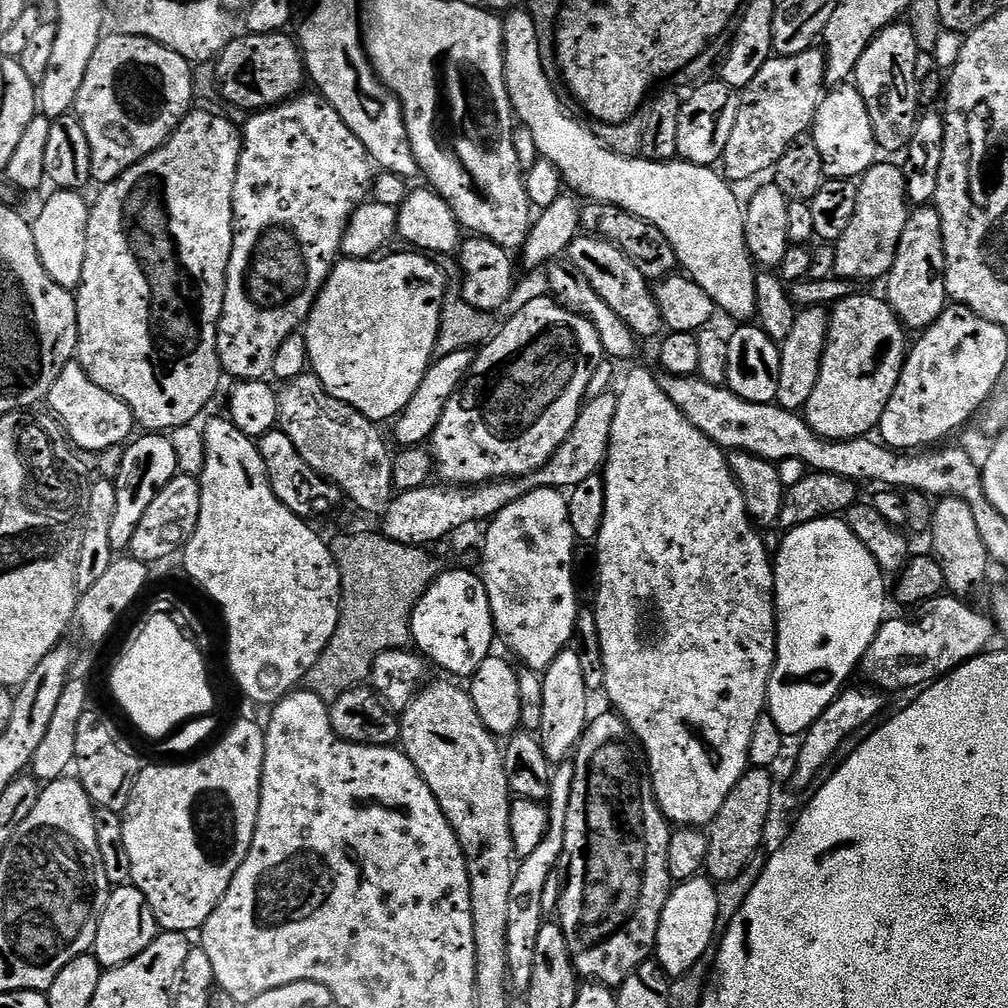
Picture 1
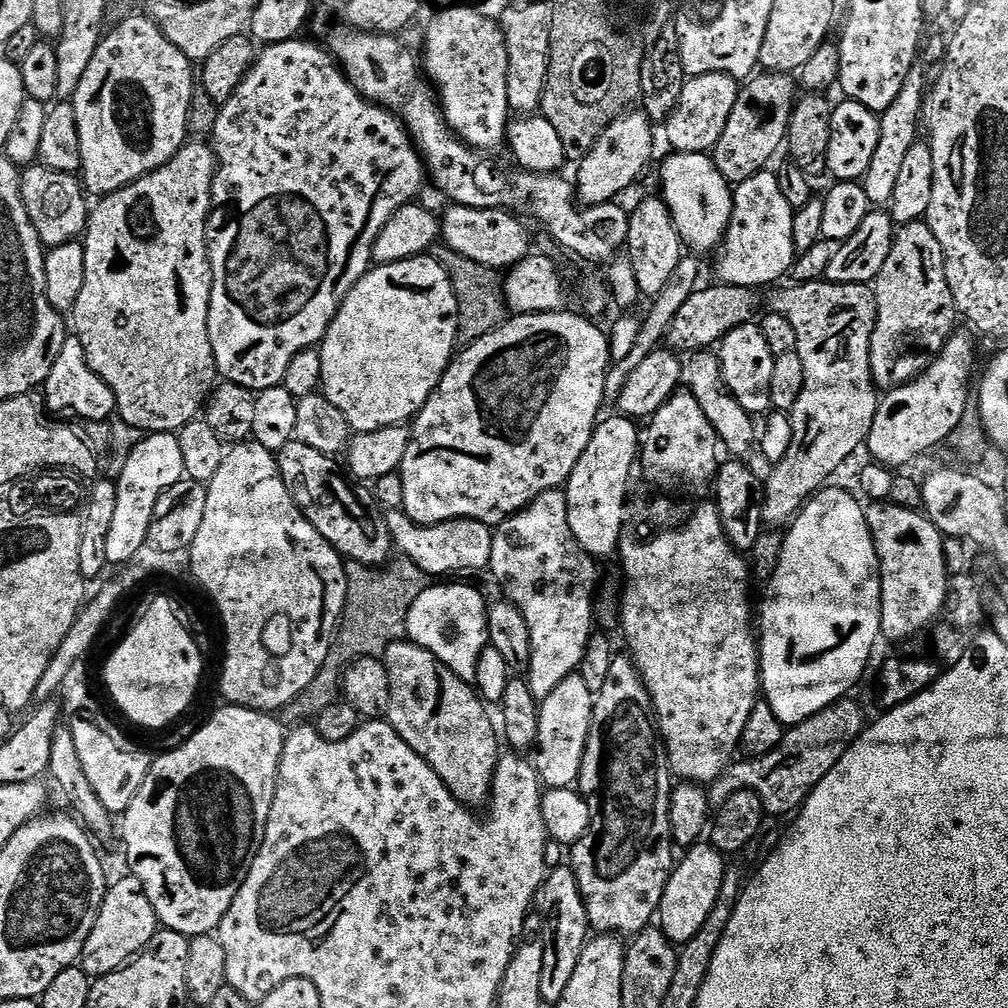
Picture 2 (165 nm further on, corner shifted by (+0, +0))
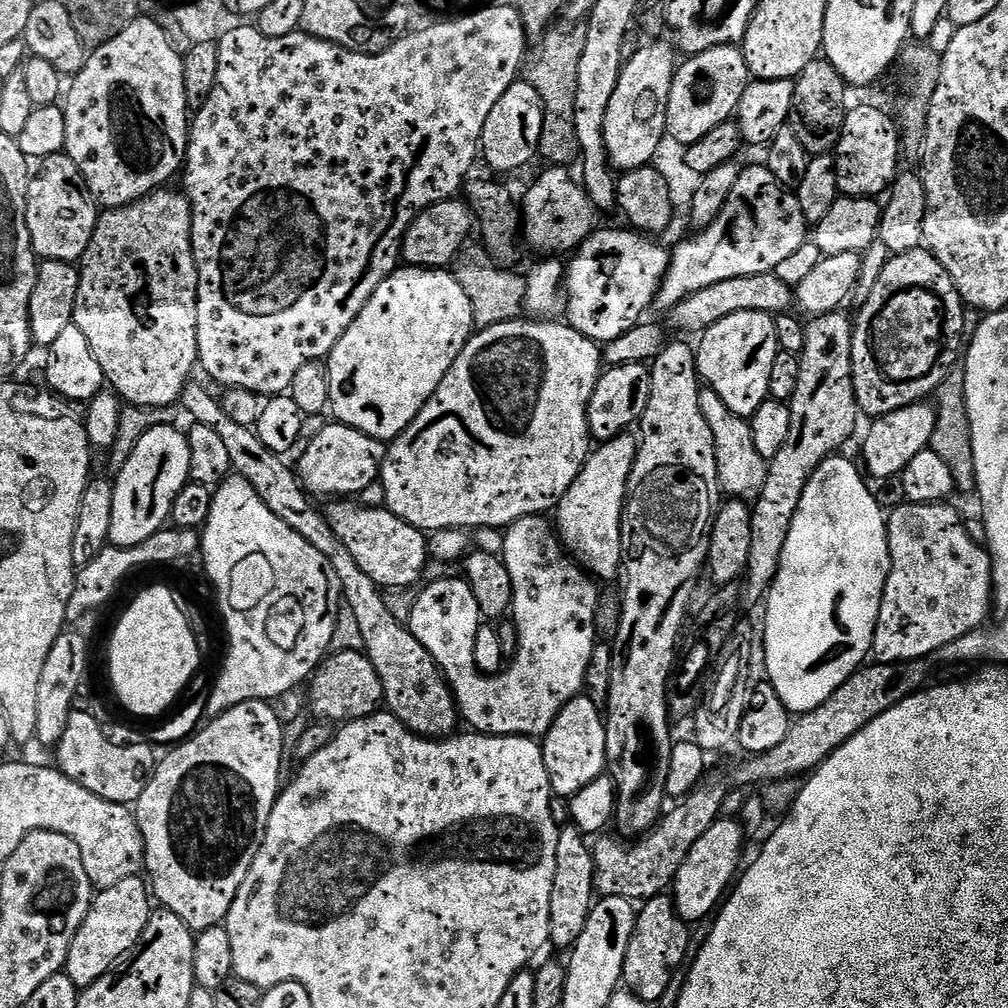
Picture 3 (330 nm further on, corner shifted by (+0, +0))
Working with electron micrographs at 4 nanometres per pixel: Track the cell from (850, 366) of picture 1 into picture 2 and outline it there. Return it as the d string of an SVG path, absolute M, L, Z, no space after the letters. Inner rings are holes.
M827 278L791 287L777 287L770 308L782 314L798 334L796 353L802 358L806 382L790 413L794 426L790 450L782 462L771 465L772 473L764 480L762 518L772 530L791 525L796 513L831 481L828 479L867 445L878 403L870 370L875 291L866 284L832 284Z

